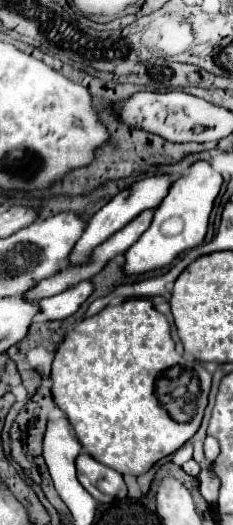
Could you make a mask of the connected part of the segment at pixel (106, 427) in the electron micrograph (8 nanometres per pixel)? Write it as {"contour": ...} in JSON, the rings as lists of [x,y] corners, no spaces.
{"contour":[[[129,299],[79,321],[75,329],[67,333],[51,367],[53,397],[65,411],[79,443],[91,457],[121,475],[129,473],[137,477],[147,473],[159,459],[185,445],[201,425],[211,389],[211,375],[205,375],[205,385],[201,385],[199,379],[191,385],[191,371],[169,371],[179,365],[185,365],[185,359],[175,351],[171,325],[165,315],[161,315],[149,299]]]}

